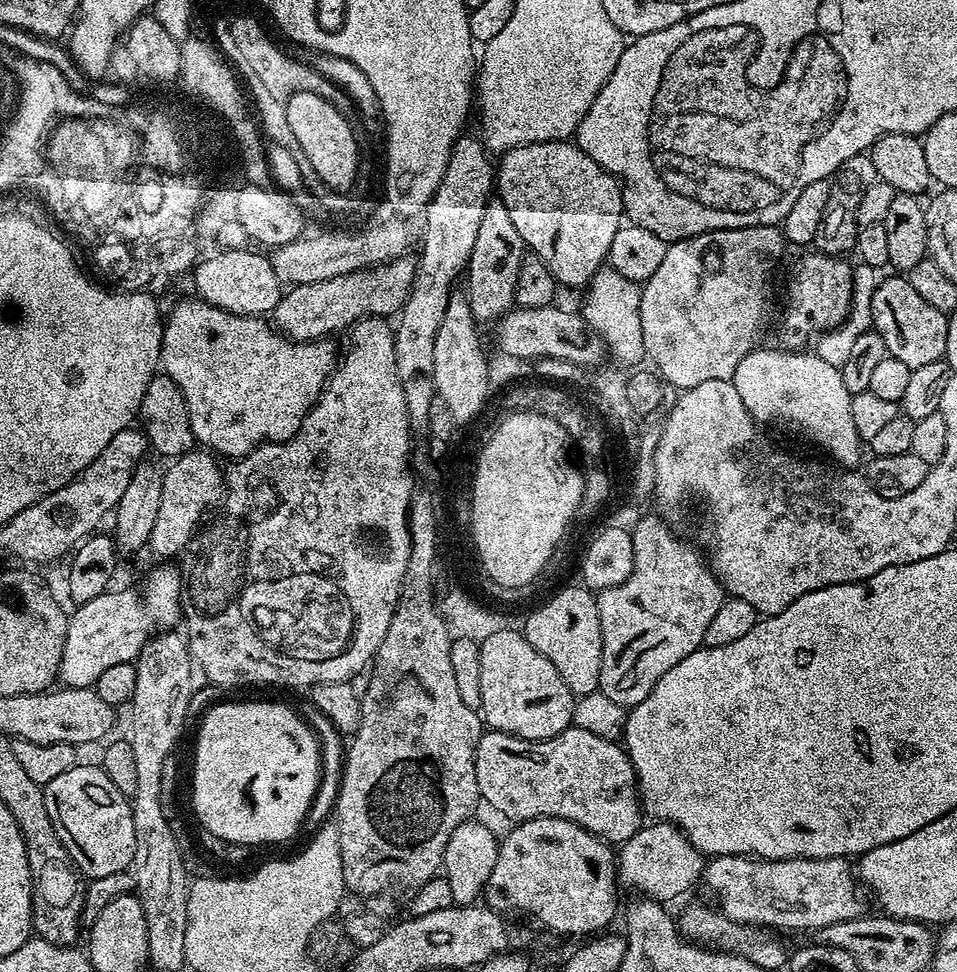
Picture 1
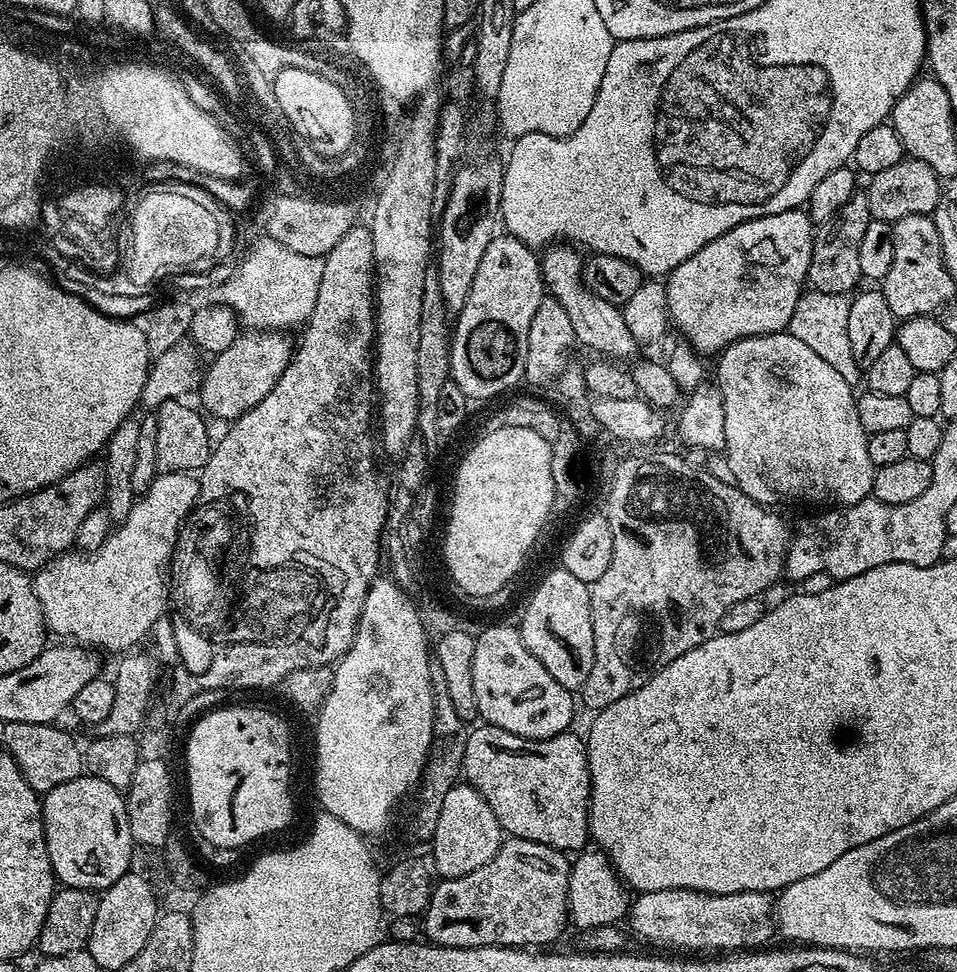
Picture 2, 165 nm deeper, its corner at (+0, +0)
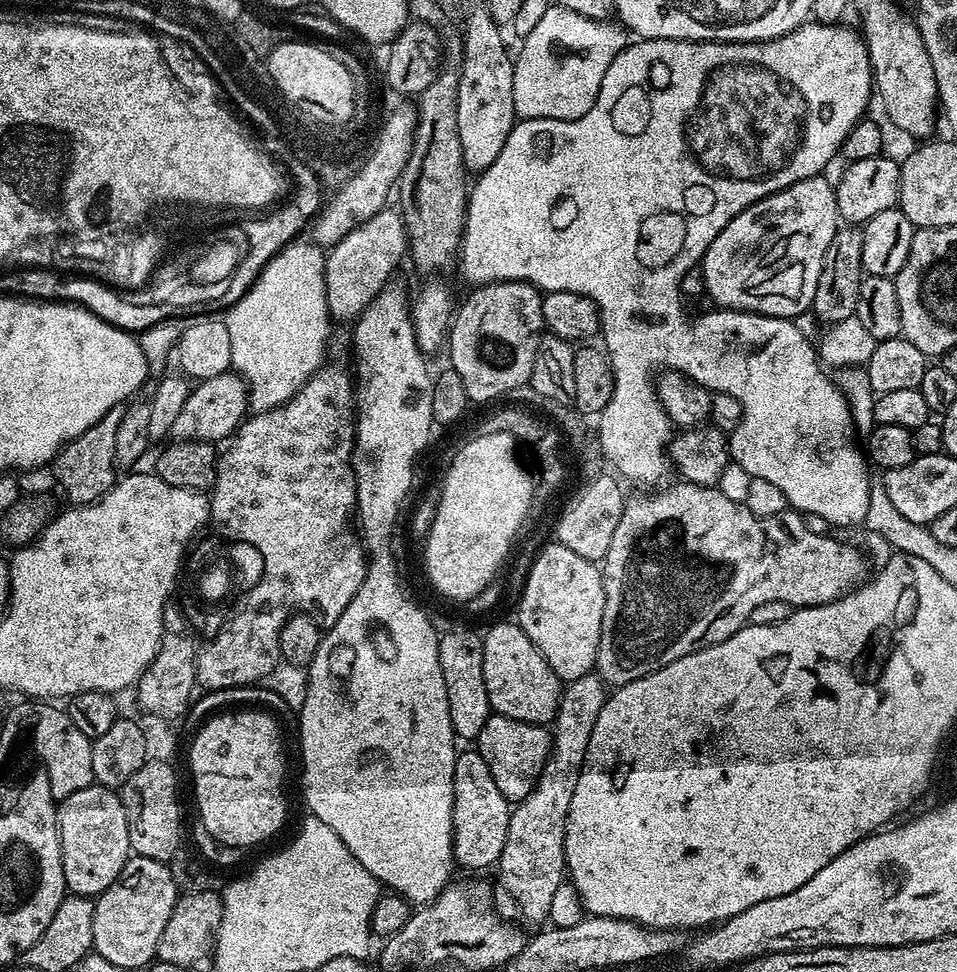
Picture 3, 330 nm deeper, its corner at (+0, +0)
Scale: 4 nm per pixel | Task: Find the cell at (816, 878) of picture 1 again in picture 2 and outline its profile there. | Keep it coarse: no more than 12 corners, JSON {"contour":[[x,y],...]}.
{"contour":[[642,892],[631,931],[694,954],[774,936],[766,892]]}

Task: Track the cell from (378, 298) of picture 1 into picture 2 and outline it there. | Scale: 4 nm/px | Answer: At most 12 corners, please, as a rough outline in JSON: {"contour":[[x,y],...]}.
{"contour":[[248,330],[199,381],[203,411],[231,422],[284,376],[294,340]]}

